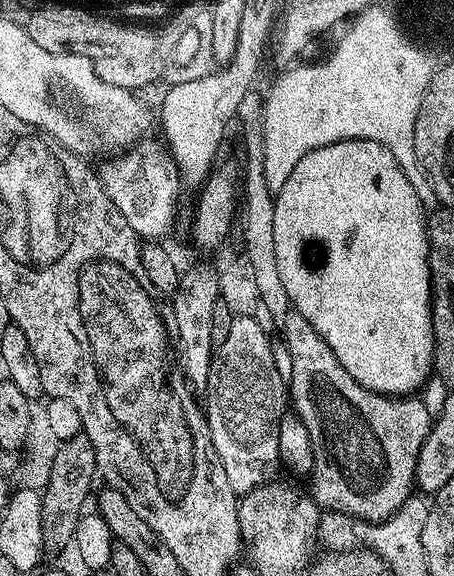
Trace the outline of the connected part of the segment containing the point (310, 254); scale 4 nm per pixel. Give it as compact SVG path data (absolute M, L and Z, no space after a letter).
M339 141L310 151L298 163L298 167L294 167L290 179L275 194L272 226L276 252L274 268L280 272L280 281L289 299L296 304L293 305L295 312L307 318L326 339L346 371L350 371L350 375L354 375L354 379L367 389L384 393L387 397L406 397L423 390L433 372L436 355L436 336L432 326L432 268L428 262L428 223L418 191L389 149L377 141Z

